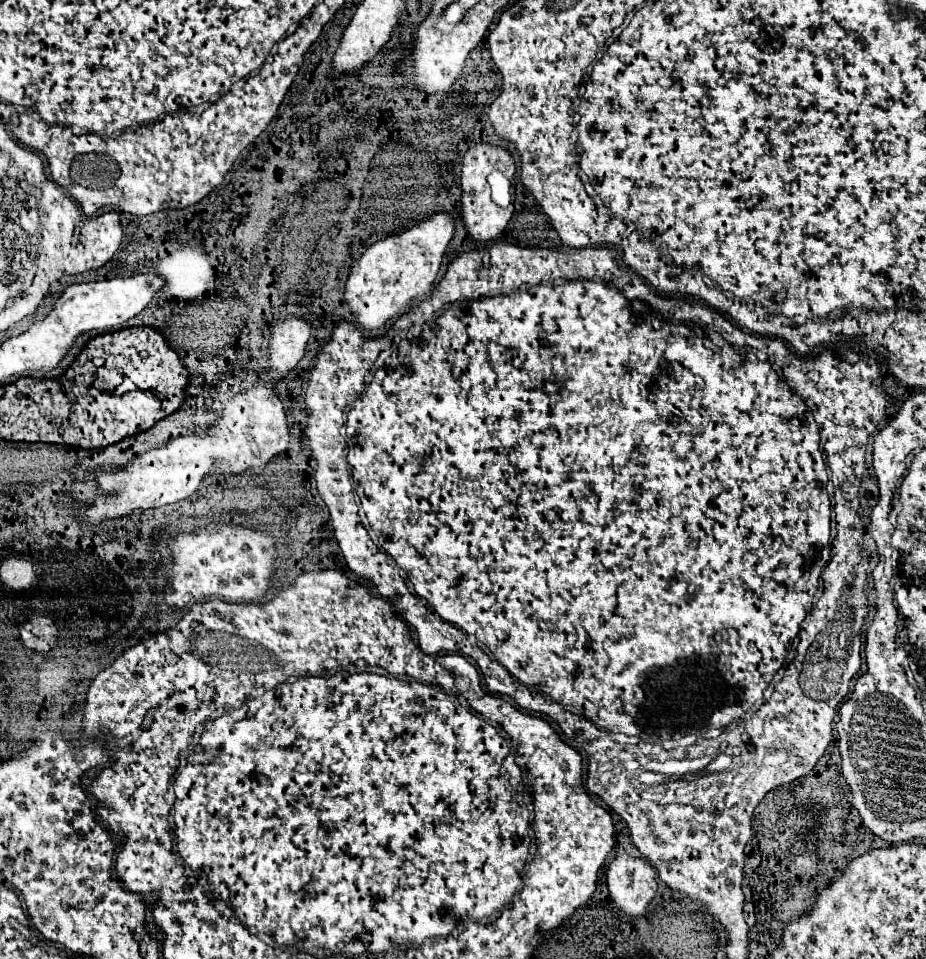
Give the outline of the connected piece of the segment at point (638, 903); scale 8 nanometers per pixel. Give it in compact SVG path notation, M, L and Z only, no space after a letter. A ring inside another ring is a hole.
M621 854L607 868L607 886L617 908L621 908L627 916L641 916L645 914L645 908L649 906L651 898L657 892L657 874L655 868L645 858Z

